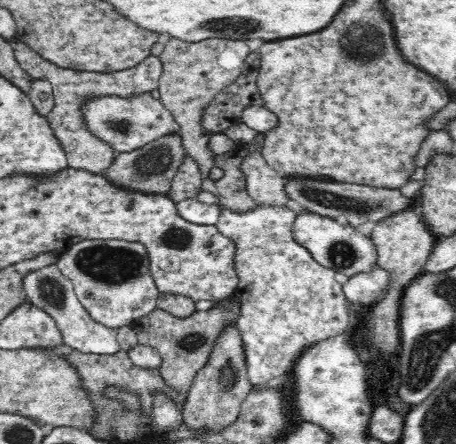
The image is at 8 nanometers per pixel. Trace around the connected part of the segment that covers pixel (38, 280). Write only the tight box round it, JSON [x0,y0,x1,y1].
[24,265,122,354]

